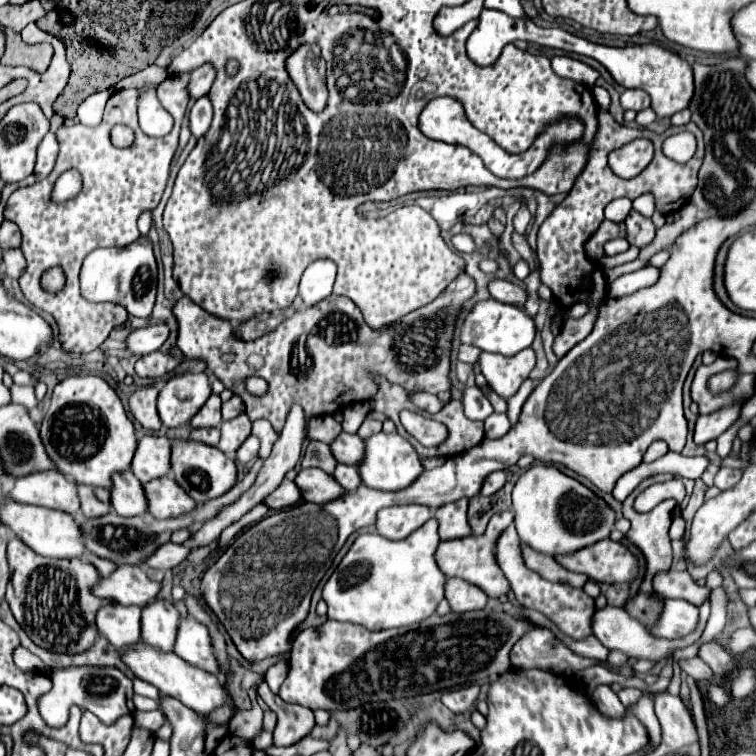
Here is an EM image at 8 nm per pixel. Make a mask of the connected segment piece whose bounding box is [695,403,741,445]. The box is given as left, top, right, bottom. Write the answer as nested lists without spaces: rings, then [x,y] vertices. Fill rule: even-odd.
[[[741,403],[725,407],[721,411],[715,411],[711,415],[699,415],[695,425],[695,443],[705,445],[711,439],[717,439],[729,425],[733,425],[739,417]]]

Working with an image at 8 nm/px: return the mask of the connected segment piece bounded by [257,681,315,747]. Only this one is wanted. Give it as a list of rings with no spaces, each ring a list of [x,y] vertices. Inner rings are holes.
[[[265,681],[259,683],[257,693],[269,705],[269,709],[277,715],[277,727],[273,731],[275,745],[281,745],[281,747],[293,745],[301,741],[305,735],[309,735],[311,729],[315,727],[315,715],[311,709],[285,703],[281,697],[271,693]]]

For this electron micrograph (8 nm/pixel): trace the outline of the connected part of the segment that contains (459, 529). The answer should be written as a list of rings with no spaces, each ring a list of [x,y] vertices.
[[[459,499],[457,503],[447,503],[435,511],[439,521],[439,537],[441,541],[451,541],[459,537],[471,535],[471,527],[467,523],[467,499]]]

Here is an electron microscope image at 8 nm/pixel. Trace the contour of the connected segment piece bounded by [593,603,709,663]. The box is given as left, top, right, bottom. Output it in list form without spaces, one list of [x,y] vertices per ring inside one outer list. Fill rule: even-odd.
[[[607,605],[605,609],[599,609],[595,611],[595,617],[593,617],[593,635],[607,647],[607,649],[619,649],[623,651],[627,657],[633,657],[633,659],[649,659],[649,661],[663,661],[667,659],[667,655],[679,647],[685,647],[685,645],[691,645],[699,639],[699,635],[703,633],[703,627],[707,623],[707,617],[709,617],[709,605],[701,605],[699,607],[701,611],[701,627],[697,633],[691,633],[689,637],[685,639],[655,639],[655,635],[649,635],[649,631],[645,627],[641,627],[641,623],[633,617],[627,615],[627,611],[623,607],[611,607]]]

